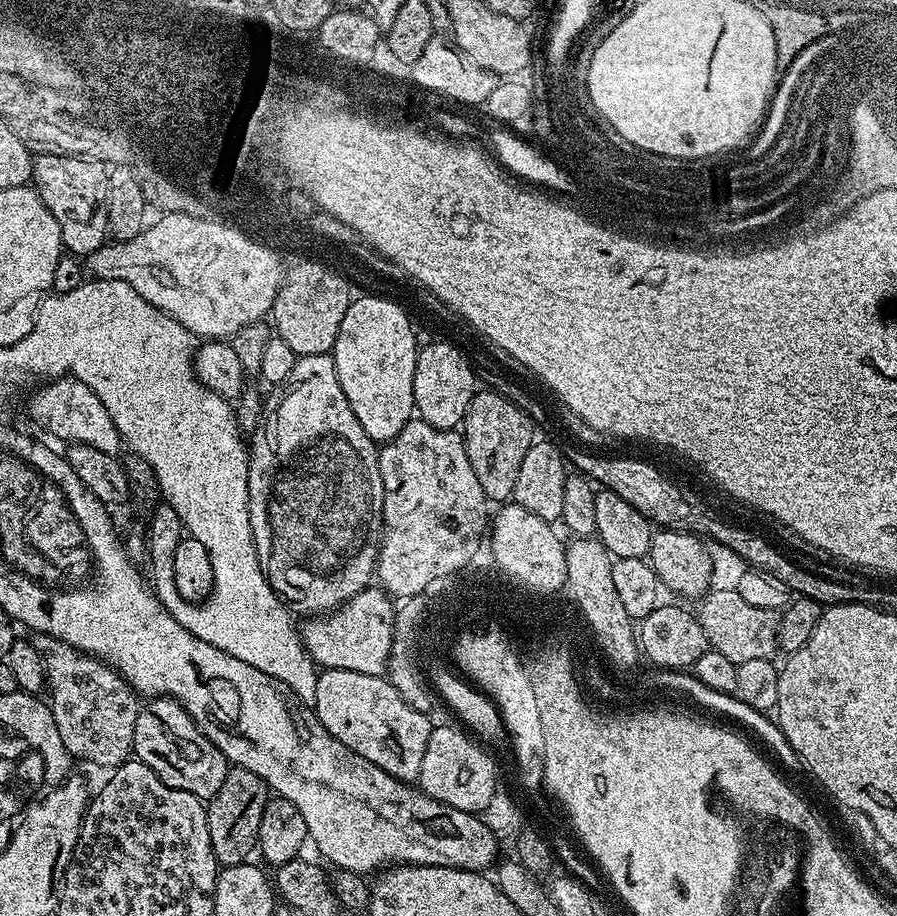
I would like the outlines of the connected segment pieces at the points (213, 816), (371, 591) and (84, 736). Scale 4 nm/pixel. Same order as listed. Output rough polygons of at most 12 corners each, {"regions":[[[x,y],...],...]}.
{"regions":[[[229,767],[207,801],[217,865],[245,863],[257,847],[270,789]],[[369,586],[309,615],[300,643],[321,669],[384,676],[393,597]],[[53,636],[44,657],[68,753],[105,770],[142,707],[115,668]]]}

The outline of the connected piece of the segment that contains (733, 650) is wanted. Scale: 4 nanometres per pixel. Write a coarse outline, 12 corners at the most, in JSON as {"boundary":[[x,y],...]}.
{"boundary":[[732,586],[699,597],[711,651],[772,660],[780,618]]}

